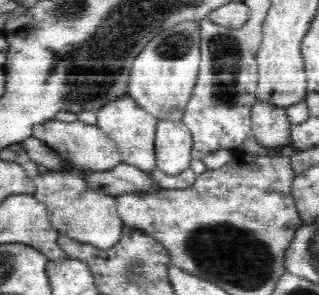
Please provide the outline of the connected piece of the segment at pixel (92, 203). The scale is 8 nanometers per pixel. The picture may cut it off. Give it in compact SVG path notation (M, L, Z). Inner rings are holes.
M70 169L39 172L32 181L36 190L33 197L44 203L51 214L51 225L61 236L83 242L98 249L110 249L120 240L125 226L116 211L116 196L98 193L98 189L88 189L88 182L79 176L72 176Z

